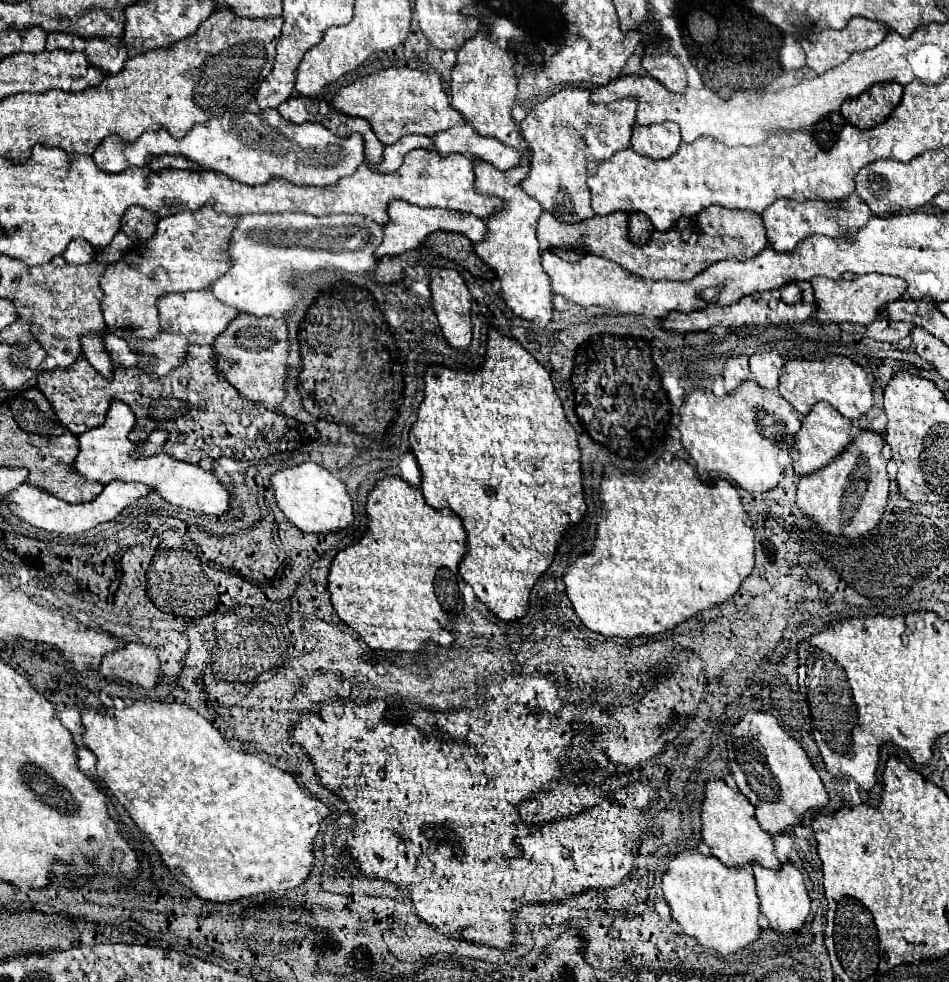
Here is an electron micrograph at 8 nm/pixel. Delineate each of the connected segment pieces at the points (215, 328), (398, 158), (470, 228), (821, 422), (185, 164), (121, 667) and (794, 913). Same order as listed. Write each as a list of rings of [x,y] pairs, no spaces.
[[[200,289],[190,293],[164,295],[162,299],[158,299],[158,315],[164,333],[186,335],[186,339],[190,339],[190,345],[212,345],[216,335],[220,335],[228,327],[228,323],[238,315],[238,311],[218,301],[208,289]]]
[[[408,135],[408,137],[402,137],[398,143],[388,145],[384,149],[384,163],[378,165],[378,167],[372,167],[372,169],[374,171],[396,171],[402,165],[404,155],[408,151],[416,149],[416,147],[432,149],[432,139],[426,137],[426,135]]]
[[[400,199],[390,201],[388,207],[388,217],[390,221],[382,227],[384,229],[384,239],[378,247],[378,251],[374,251],[374,257],[380,259],[384,255],[400,255],[406,251],[416,249],[430,233],[434,231],[454,231],[454,233],[464,233],[472,243],[478,243],[484,239],[486,235],[486,225],[482,219],[478,219],[476,215],[466,215],[460,211],[448,211],[448,209],[434,209],[434,207],[418,207]]]
[[[818,401],[812,407],[812,411],[808,415],[804,415],[802,427],[800,427],[798,435],[794,437],[794,451],[790,451],[794,471],[800,475],[808,475],[808,473],[814,473],[816,469],[828,465],[840,451],[844,451],[852,443],[850,427],[852,427],[850,419],[846,419],[838,411],[834,411],[834,407],[830,407],[830,403]]]
[[[162,155],[150,163],[150,169],[162,169],[162,167],[174,167],[174,169],[200,169],[198,165],[190,163],[188,159],[180,155]]]
[[[126,641],[126,647],[122,647],[122,651],[112,651],[110,655],[106,655],[106,659],[102,659],[100,671],[106,677],[120,677],[152,689],[156,685],[158,667],[160,661],[150,647]]]
[[[788,861],[788,863],[782,863],[778,867],[778,871],[774,871],[774,869],[762,867],[760,863],[752,863],[752,871],[756,877],[762,913],[770,921],[770,927],[776,931],[782,931],[782,933],[798,931],[810,913],[810,897],[808,897],[806,887],[804,887],[802,873],[796,869],[796,865]]]

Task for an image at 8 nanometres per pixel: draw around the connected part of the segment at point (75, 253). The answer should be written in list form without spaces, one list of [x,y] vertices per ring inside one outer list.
[[[72,239],[68,249],[62,253],[62,257],[70,265],[80,265],[80,263],[86,265],[96,257],[96,249],[90,243],[86,243],[84,239]]]

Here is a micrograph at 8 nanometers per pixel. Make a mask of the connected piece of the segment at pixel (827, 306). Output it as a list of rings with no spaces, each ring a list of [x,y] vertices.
[[[860,275],[852,281],[844,281],[844,279],[826,279],[826,277],[818,277],[810,281],[814,287],[814,297],[816,297],[816,305],[818,305],[818,313],[814,315],[816,321],[820,323],[840,323],[840,321],[850,321],[850,323],[860,323],[860,325],[868,325],[876,319],[876,311],[880,311],[886,303],[900,299],[906,293],[906,283],[902,283],[902,279],[894,279],[894,277],[884,277],[884,275]]]

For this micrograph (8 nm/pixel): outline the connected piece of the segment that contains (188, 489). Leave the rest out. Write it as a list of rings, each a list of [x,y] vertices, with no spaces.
[[[114,401],[110,411],[106,413],[106,421],[102,427],[90,429],[78,435],[80,451],[78,451],[78,457],[74,459],[74,469],[84,479],[98,481],[102,485],[112,483],[114,479],[146,483],[148,487],[154,487],[154,491],[168,503],[186,507],[200,515],[222,515],[224,511],[228,511],[228,505],[230,505],[228,491],[220,485],[220,481],[212,473],[200,469],[198,465],[172,459],[166,453],[152,455],[146,459],[134,459],[132,457],[134,443],[128,439],[128,433],[134,429],[134,423],[136,419],[132,409],[122,401]]]

